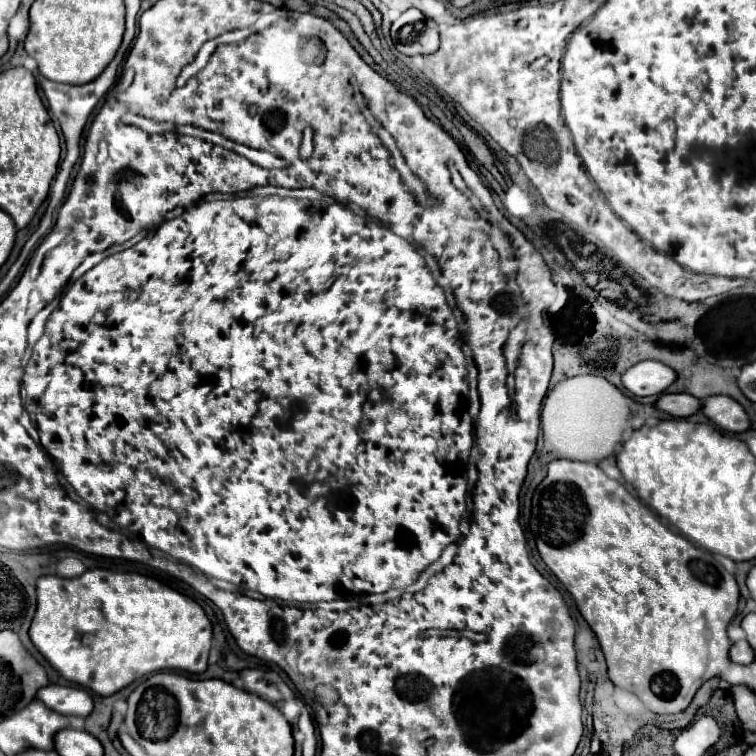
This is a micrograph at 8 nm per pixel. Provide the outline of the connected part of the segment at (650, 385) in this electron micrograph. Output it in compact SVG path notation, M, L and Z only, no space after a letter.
M641 361L623 373L623 385L631 395L659 395L671 383L675 383L677 373L661 361Z

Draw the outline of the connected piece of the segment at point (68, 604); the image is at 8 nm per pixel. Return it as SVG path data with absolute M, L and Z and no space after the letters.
M89 569L75 579L39 577L37 613L29 637L67 681L109 697L135 679L161 669L203 673L213 629L193 599L157 579L140 573Z

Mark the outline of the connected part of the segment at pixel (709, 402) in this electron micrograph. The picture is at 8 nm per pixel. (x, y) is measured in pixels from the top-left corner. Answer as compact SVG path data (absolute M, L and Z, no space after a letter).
M725 395L703 399L701 413L707 415L713 423L717 423L717 427L721 427L727 433L743 433L751 429L751 421L745 409L735 399Z

